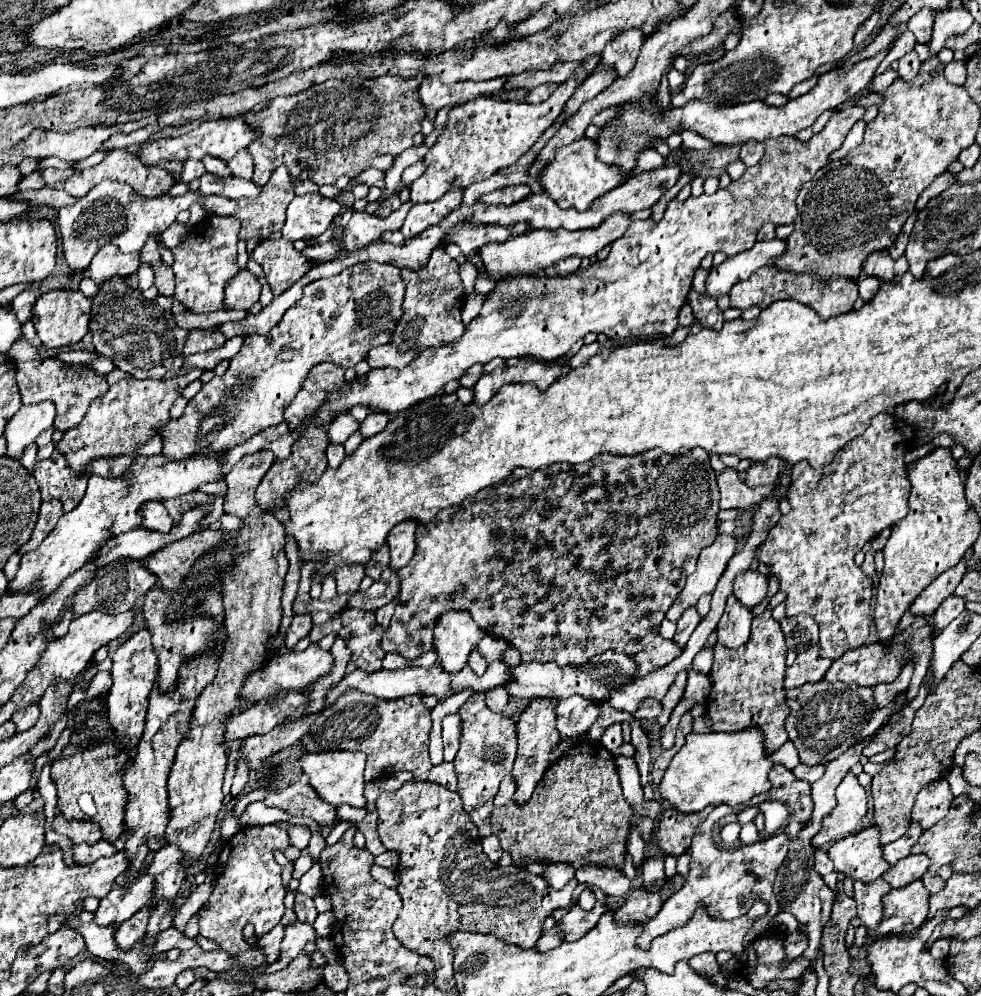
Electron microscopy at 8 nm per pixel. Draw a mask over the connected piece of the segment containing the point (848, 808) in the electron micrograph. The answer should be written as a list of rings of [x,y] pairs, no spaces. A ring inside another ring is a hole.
[[[854,774],[844,776],[836,788],[836,800],[838,806],[834,812],[830,812],[830,816],[826,816],[826,820],[822,820],[822,830],[812,838],[812,844],[816,848],[852,834],[868,812],[866,790],[858,784],[858,778]]]

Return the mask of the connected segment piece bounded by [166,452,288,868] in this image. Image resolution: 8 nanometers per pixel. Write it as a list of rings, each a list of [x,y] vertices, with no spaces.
[[[256,452],[254,456],[244,456],[228,474],[228,492],[224,496],[224,508],[228,514],[236,514],[244,520],[238,548],[232,554],[234,568],[230,568],[224,580],[224,624],[226,624],[226,646],[220,658],[216,678],[204,688],[194,706],[194,724],[190,726],[190,736],[178,746],[178,754],[168,778],[168,801],[171,810],[170,824],[166,828],[168,844],[176,846],[182,854],[182,866],[192,866],[204,852],[216,818],[224,800],[222,780],[226,770],[226,724],[232,710],[238,706],[238,696],[250,676],[264,660],[266,644],[276,636],[282,620],[282,586],[288,572],[288,558],[284,552],[284,526],[272,516],[262,512],[254,500],[254,492],[262,476],[272,466],[270,452]]]

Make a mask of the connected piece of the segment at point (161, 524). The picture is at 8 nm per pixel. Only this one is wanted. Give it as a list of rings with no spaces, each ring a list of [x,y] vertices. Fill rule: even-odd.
[[[146,502],[142,506],[142,514],[144,514],[142,526],[150,528],[150,530],[158,530],[158,532],[170,532],[172,520],[162,502]]]

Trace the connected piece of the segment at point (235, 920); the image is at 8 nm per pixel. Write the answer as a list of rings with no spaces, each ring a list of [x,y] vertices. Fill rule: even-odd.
[[[250,826],[242,828],[234,834],[218,856],[216,862],[216,886],[210,894],[208,902],[198,910],[200,934],[216,940],[222,950],[230,952],[238,958],[240,966],[250,970],[254,966],[262,966],[266,962],[264,950],[258,948],[258,940],[270,932],[284,914],[284,894],[286,888],[282,886],[280,872],[282,868],[274,860],[274,850],[284,852],[290,846],[288,832],[278,826]],[[252,924],[256,942],[248,942],[242,934],[244,926]]]

